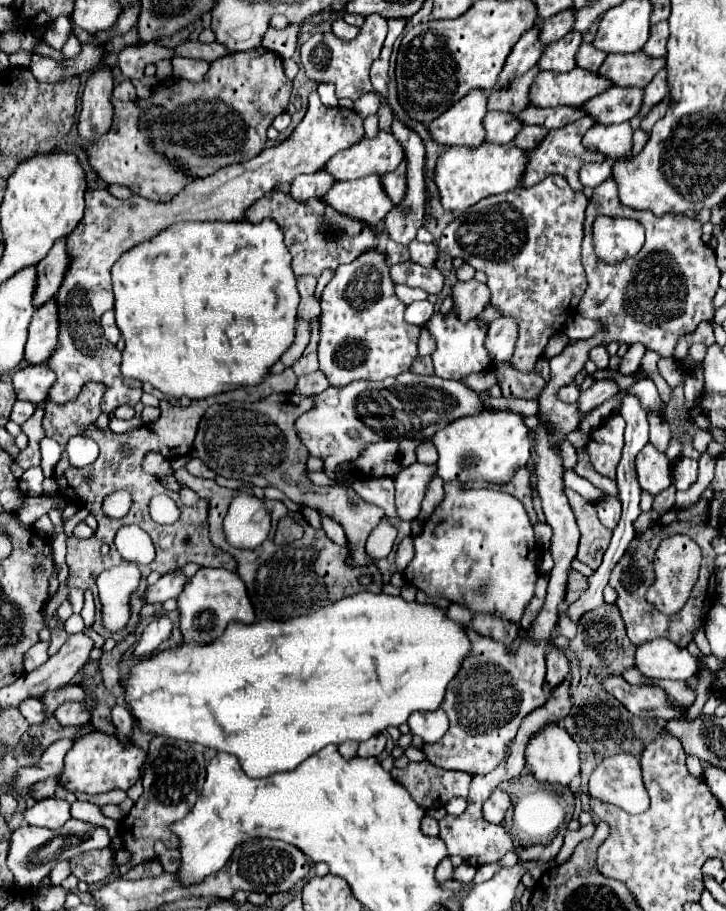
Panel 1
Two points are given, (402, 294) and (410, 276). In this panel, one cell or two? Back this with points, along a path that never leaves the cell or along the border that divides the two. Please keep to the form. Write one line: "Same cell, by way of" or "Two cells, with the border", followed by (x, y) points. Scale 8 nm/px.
Two cells, with the border (394, 283), (410, 286), (411, 288), (422, 288), (423, 290), (425, 290), (425, 292), (427, 292), (428, 295)

